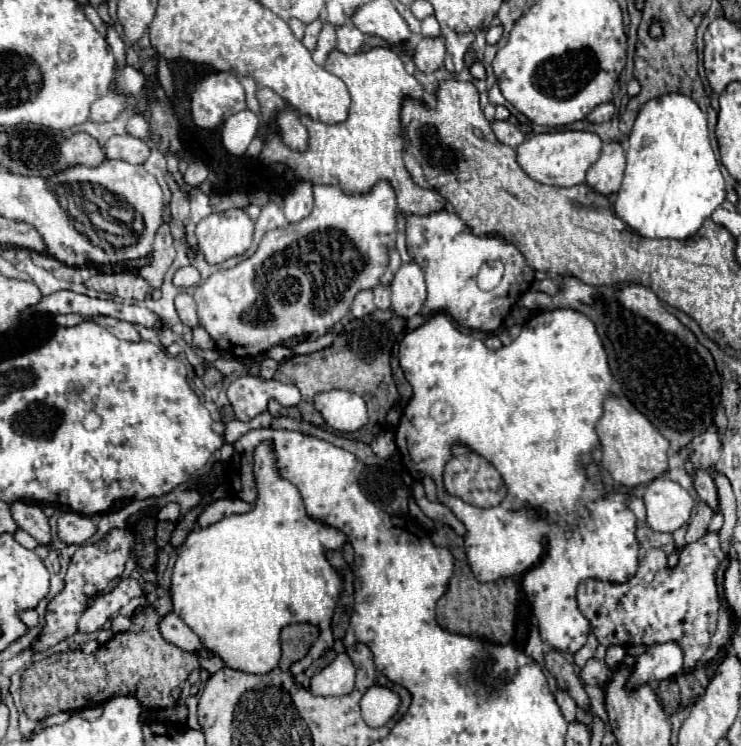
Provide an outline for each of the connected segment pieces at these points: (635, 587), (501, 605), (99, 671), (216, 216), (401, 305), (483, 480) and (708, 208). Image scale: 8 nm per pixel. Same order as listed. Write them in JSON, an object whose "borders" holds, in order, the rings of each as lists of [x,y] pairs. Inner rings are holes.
{"borders":[[[[707,533],[699,541],[683,547],[675,567],[667,567],[661,549],[649,549],[639,561],[637,573],[627,579],[627,583],[603,583],[599,579],[581,581],[577,591],[579,611],[589,619],[599,641],[595,655],[581,671],[581,679],[587,685],[603,685],[603,651],[609,645],[629,647],[675,641],[683,647],[683,671],[691,671],[707,651],[711,631],[717,627],[717,611],[721,603],[715,571],[723,557],[717,533]]],[[[439,527],[431,533],[431,541],[439,547],[447,547],[455,557],[455,575],[449,581],[449,587],[445,595],[437,603],[437,621],[439,625],[449,633],[459,633],[467,637],[479,637],[487,639],[499,645],[507,645],[515,631],[515,605],[519,587],[515,579],[499,579],[493,583],[479,583],[467,563],[463,539],[455,535],[449,527]]],[[[171,597],[157,599],[151,607],[133,617],[129,631],[113,635],[91,655],[65,651],[33,663],[21,673],[21,703],[29,719],[41,721],[59,711],[99,707],[113,695],[135,695],[143,707],[167,709],[177,705],[179,687],[193,669],[199,669],[195,653],[183,651],[159,633],[159,619],[173,609]]],[[[243,209],[211,213],[197,223],[195,237],[197,247],[209,265],[218,263],[220,268],[228,269],[248,258],[243,255],[250,249],[253,239],[253,221]]],[[[415,261],[401,265],[391,283],[391,291],[391,309],[395,315],[411,319],[421,313],[421,307],[425,303],[425,279],[421,267]]],[[[453,447],[453,459],[445,467],[443,483],[445,483],[445,489],[449,495],[461,497],[465,503],[471,503],[475,507],[499,505],[507,495],[507,489],[505,489],[505,483],[501,479],[499,471],[489,461],[485,461],[483,457],[479,457],[477,453],[473,453],[467,447]]],[[[679,93],[651,99],[629,133],[627,169],[617,193],[615,213],[647,239],[689,239],[725,201],[725,183],[709,143],[707,113]]]]}

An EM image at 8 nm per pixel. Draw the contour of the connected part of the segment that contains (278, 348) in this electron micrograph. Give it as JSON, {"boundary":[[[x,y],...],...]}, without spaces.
{"boundary":[[[276,345],[266,352],[266,355],[277,362],[289,359],[293,356],[293,352],[290,348],[283,345]]]}

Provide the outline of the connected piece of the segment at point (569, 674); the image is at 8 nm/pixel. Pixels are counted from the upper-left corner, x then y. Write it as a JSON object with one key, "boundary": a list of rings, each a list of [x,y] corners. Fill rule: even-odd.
{"boundary":[[[551,651],[545,655],[545,667],[557,679],[557,685],[563,691],[567,691],[581,709],[585,709],[585,711],[591,709],[591,703],[589,703],[589,697],[581,685],[581,679],[575,675],[573,665],[567,663],[559,651]]]}

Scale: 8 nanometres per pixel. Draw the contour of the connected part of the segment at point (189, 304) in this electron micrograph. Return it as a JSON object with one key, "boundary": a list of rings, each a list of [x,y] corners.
{"boundary":[[[179,293],[179,295],[177,295],[177,299],[175,299],[175,309],[177,309],[181,321],[183,321],[187,327],[195,329],[195,327],[199,325],[199,323],[197,323],[197,307],[195,307],[195,301],[193,301],[193,297],[191,297],[189,293]]]}

